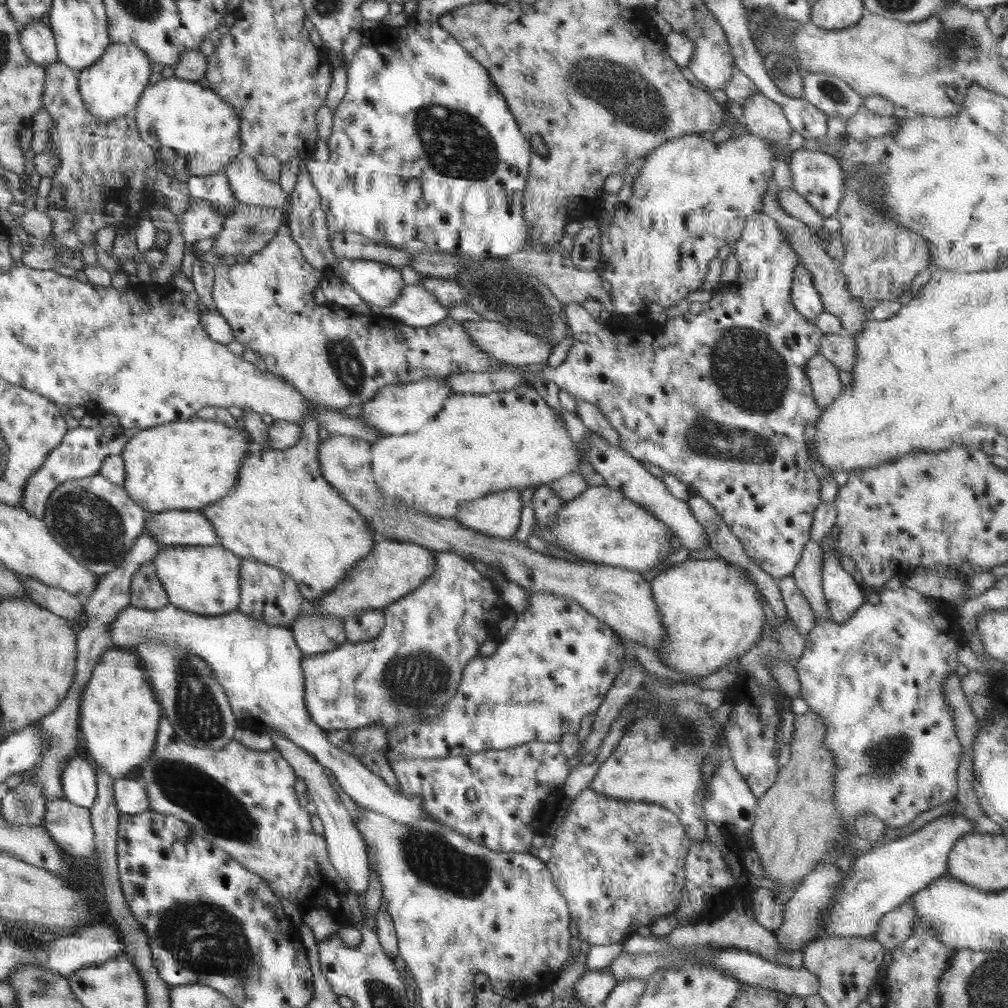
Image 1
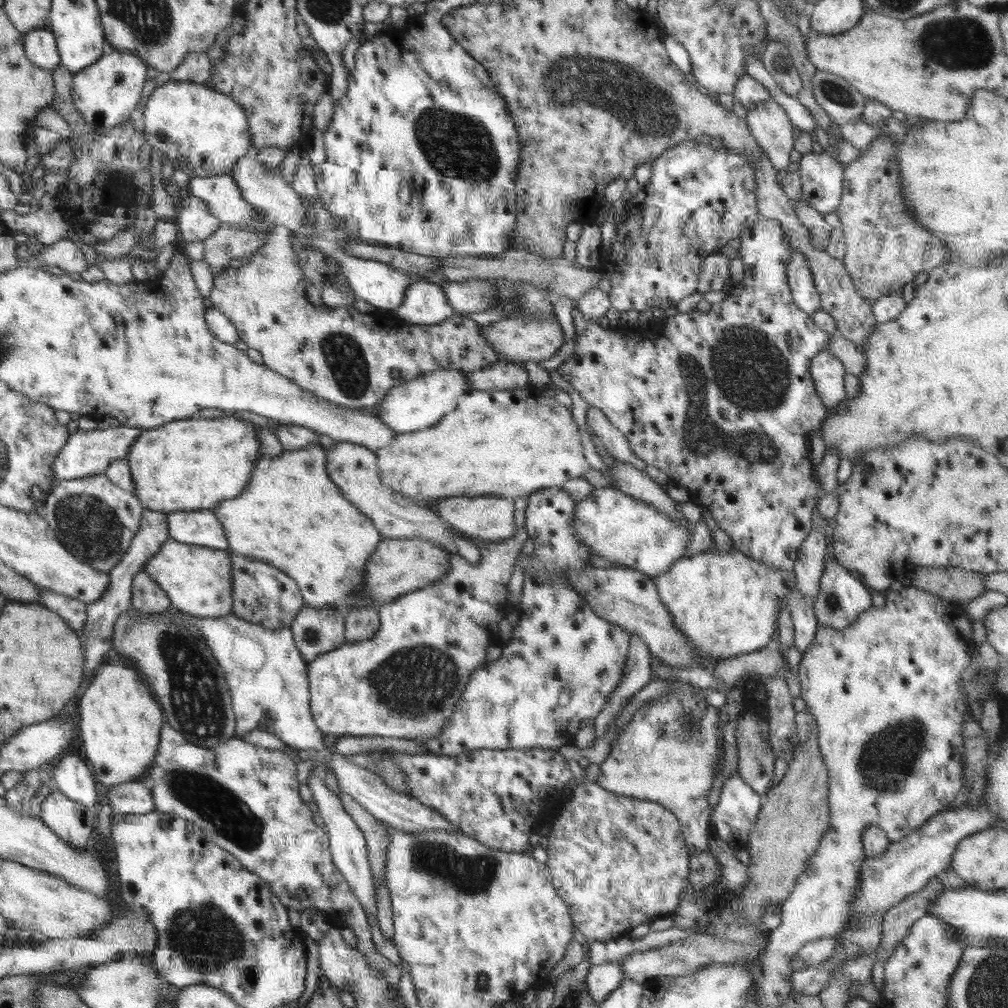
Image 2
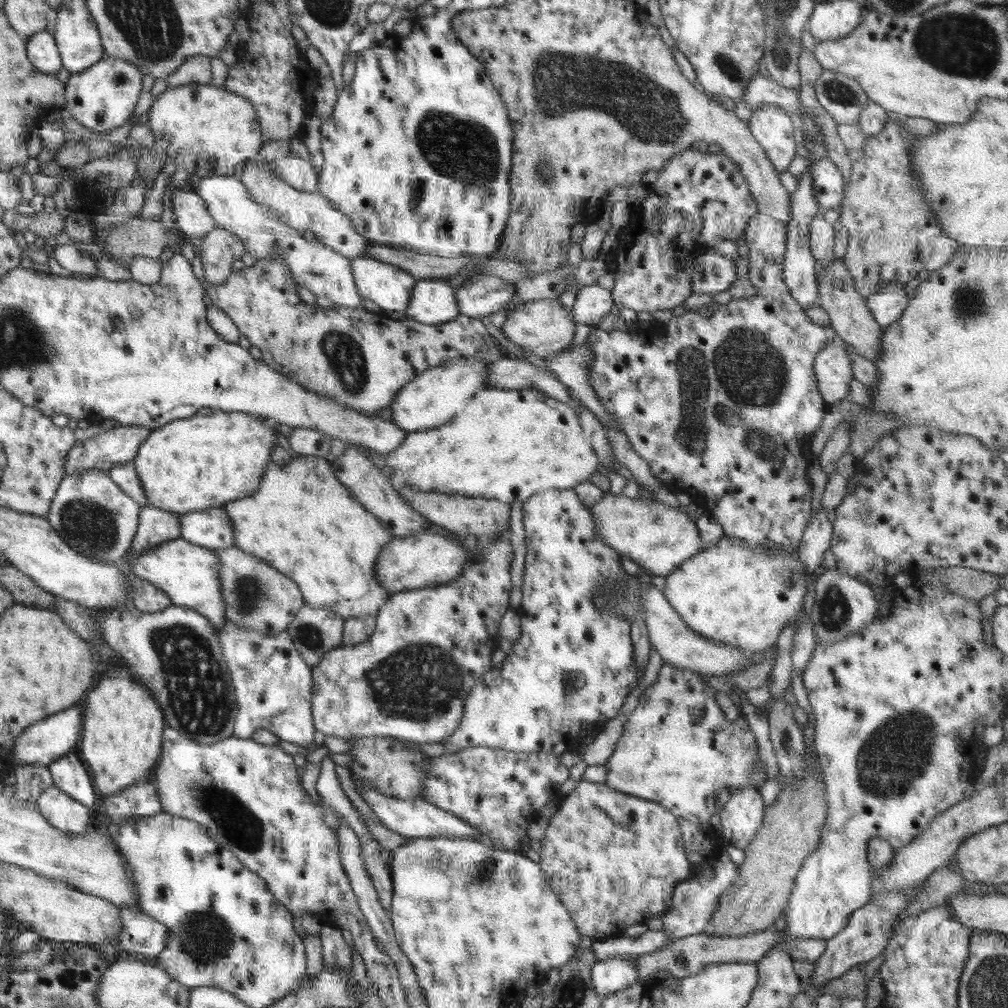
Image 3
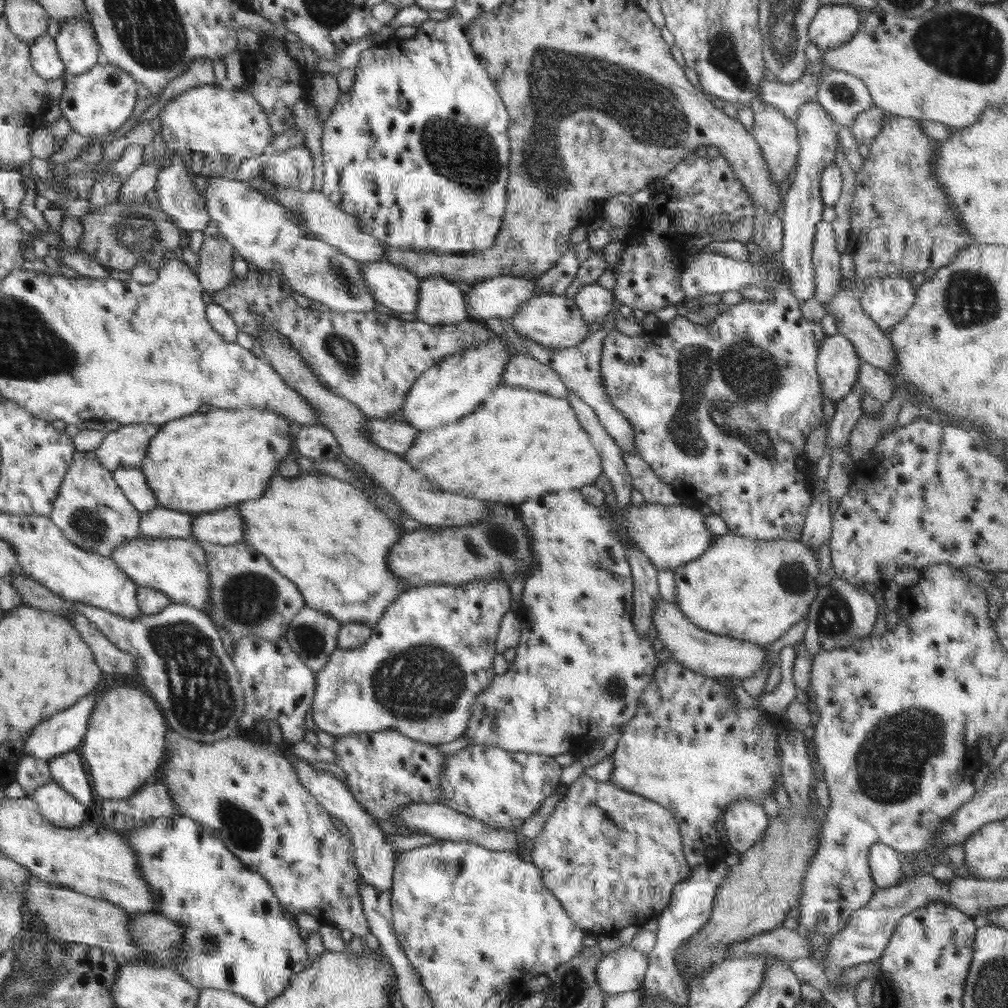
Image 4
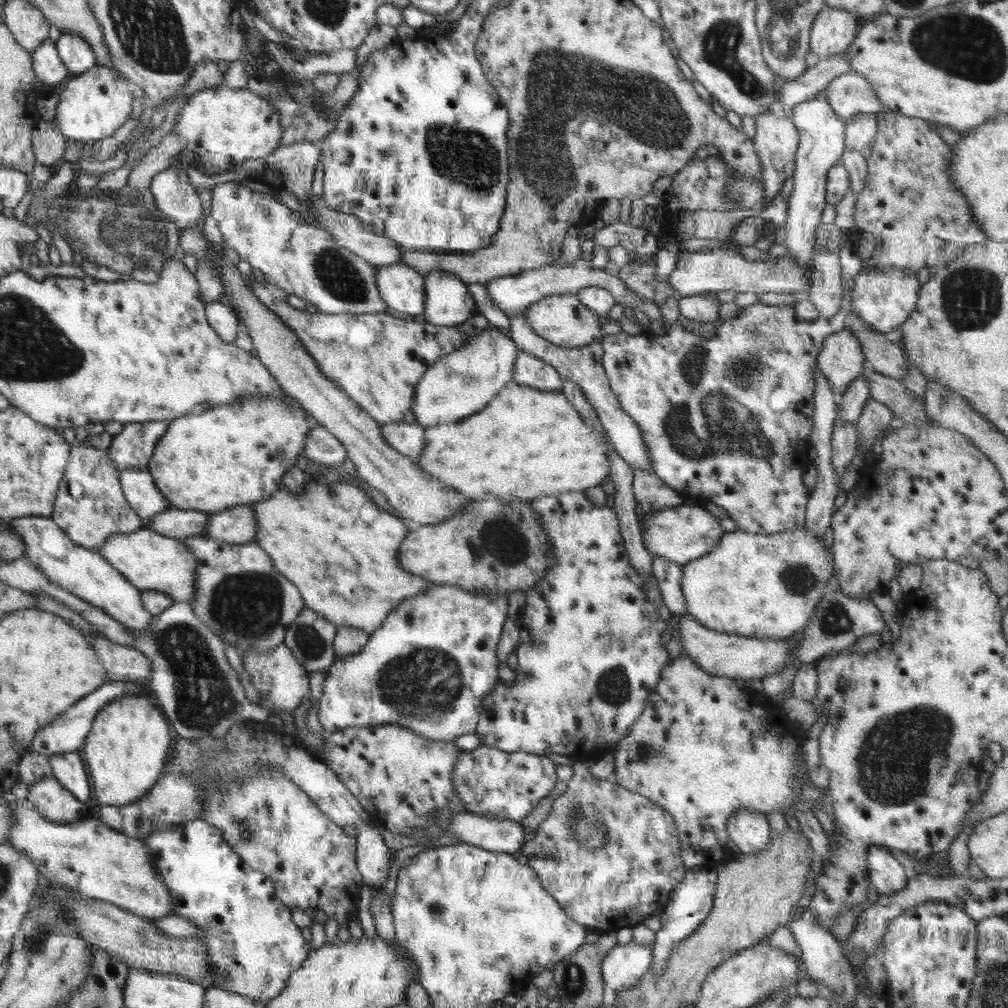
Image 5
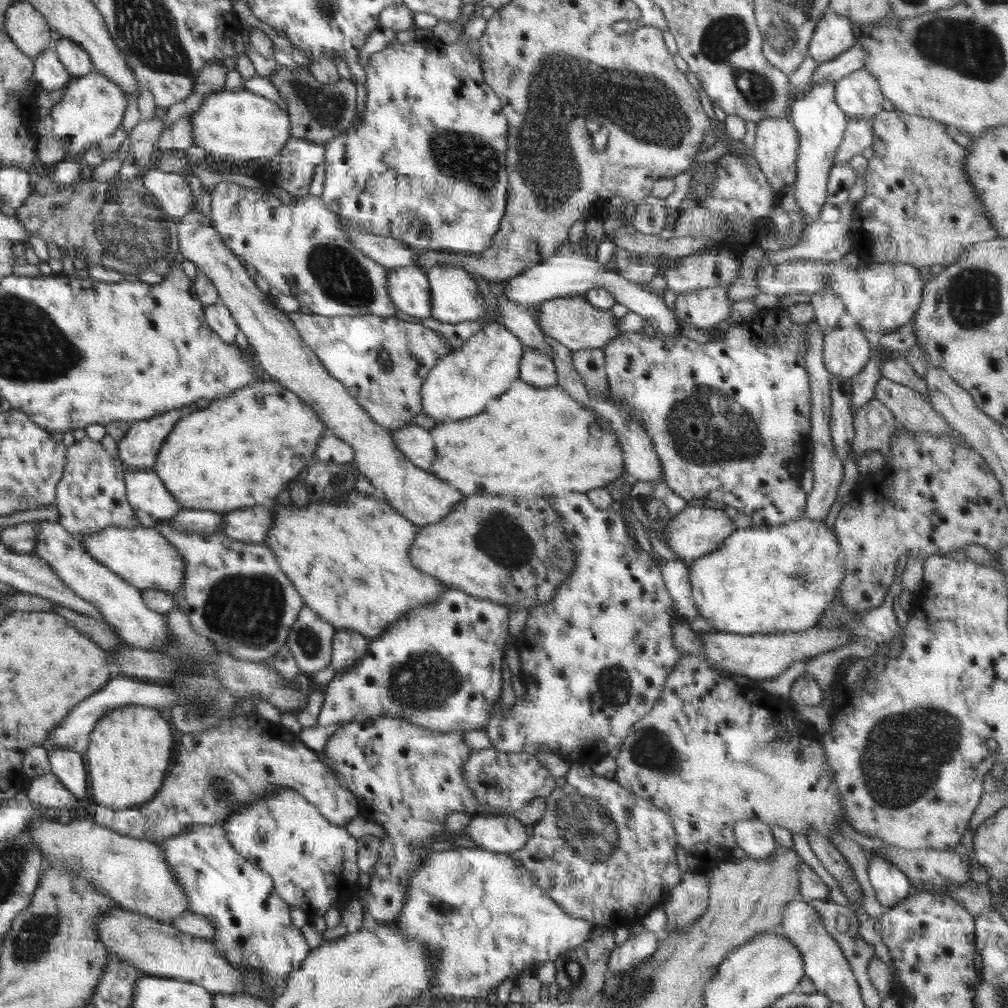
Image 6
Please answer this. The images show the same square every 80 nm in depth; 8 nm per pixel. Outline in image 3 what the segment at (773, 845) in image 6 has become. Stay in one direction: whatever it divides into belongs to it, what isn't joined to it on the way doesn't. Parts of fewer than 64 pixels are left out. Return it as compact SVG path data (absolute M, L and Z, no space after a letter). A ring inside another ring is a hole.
M740 787L738 790L733 790L730 793L730 798L724 804L722 810L720 810L720 829L722 831L722 837L724 837L725 844L738 849L746 849L750 842L754 839L754 836L758 834L758 830L761 829L763 816L765 813L765 806L762 801L762 797L758 790L752 787Z

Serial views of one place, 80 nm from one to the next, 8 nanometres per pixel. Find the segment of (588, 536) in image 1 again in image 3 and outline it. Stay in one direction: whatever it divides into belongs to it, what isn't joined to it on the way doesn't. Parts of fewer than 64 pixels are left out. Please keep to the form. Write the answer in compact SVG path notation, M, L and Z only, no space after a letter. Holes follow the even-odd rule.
M609 492L594 505L587 507L593 514L601 541L613 546L621 558L632 560L654 575L665 577L682 562L703 550L696 528L697 518L690 515L684 507L668 506L652 499L634 500Z

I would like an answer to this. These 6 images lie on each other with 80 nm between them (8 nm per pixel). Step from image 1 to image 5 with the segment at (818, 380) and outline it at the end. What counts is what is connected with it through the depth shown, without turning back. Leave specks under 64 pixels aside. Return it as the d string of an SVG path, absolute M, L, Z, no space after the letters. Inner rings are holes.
M845 328L824 339L817 357L818 369L828 379L837 397L845 393L849 384L863 374L865 362L861 343Z

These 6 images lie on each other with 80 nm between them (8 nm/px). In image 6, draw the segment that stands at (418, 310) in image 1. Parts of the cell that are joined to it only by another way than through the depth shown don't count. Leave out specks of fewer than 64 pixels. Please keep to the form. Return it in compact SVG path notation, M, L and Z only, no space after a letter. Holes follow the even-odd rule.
M450 265L436 266L427 269L426 276L430 284L430 293L432 293L430 316L434 320L458 324L469 320L490 319L485 310L484 297L478 291L477 282L474 281L471 274L468 274L467 270L460 269L460 267L450 267Z

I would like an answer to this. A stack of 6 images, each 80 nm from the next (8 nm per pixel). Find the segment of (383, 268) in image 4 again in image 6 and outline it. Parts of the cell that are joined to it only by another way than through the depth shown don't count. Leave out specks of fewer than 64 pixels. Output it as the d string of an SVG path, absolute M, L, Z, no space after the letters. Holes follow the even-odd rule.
M413 266L389 269L387 279L390 301L396 308L420 319L431 317L432 293L424 269Z

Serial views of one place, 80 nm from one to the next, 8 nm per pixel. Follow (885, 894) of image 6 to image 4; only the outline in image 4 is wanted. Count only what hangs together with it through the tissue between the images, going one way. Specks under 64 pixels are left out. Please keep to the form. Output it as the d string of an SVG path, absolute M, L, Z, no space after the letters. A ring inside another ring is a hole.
M872 844L869 849L869 867L876 888L888 888L902 882L904 869L902 855L886 844Z

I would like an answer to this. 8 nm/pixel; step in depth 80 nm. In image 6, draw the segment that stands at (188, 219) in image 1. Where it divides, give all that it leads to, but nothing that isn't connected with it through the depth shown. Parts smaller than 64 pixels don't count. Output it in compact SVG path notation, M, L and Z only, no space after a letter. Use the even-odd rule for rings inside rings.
M154 168L143 176L140 186L155 196L168 217L182 220L195 203L188 183L184 175Z

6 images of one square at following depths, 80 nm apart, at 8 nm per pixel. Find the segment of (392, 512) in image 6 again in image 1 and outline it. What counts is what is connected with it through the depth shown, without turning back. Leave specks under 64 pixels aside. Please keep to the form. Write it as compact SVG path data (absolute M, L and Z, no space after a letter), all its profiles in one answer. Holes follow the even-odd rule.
M306 415L304 420L298 422L301 428L300 440L289 449L264 449L258 450L254 454L249 454L244 460L244 466L240 470L240 480L236 484L236 488L230 492L228 497L219 501L216 505L205 506L201 509L201 513L211 522L214 532L218 537L218 544L226 547L226 550L233 551L239 557L254 557L258 561L269 563L270 566L275 566L289 574L298 585L299 591L306 602L320 601L326 593L333 592L346 577L352 572L352 568L361 561L376 543L376 537L369 531L366 519L361 516L361 513L348 502L323 475L320 465L320 440L318 437L319 422L318 419L312 415Z

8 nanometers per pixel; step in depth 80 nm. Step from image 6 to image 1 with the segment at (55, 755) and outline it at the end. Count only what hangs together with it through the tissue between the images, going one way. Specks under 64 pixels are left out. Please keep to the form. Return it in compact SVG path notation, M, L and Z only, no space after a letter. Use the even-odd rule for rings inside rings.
M77 755L70 757L62 770L61 782L66 800L86 808L96 804L96 774L88 760Z

